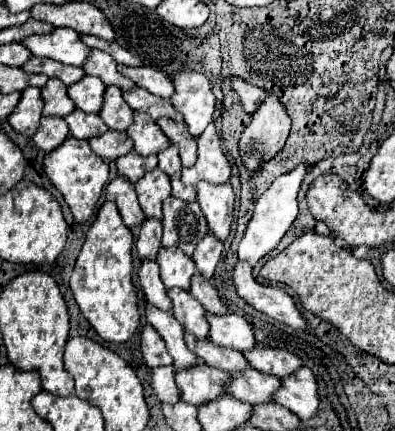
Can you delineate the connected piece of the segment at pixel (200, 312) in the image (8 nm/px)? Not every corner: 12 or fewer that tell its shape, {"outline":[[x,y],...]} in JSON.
{"outline":[[171,288],[171,312],[185,330],[209,338],[203,306],[185,290]]}

